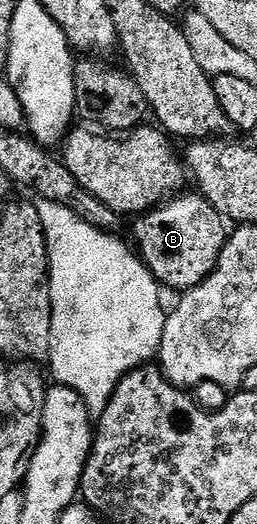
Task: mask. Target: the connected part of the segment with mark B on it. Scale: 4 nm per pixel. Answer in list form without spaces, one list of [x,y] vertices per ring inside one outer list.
[[[197,194],[181,195],[174,195],[138,215],[134,219],[137,221],[133,224],[133,240],[137,243],[136,251],[158,284],[166,289],[178,288],[178,293],[184,294],[199,286],[217,269],[217,260],[231,232],[225,229],[226,217],[211,208],[207,200]]]

